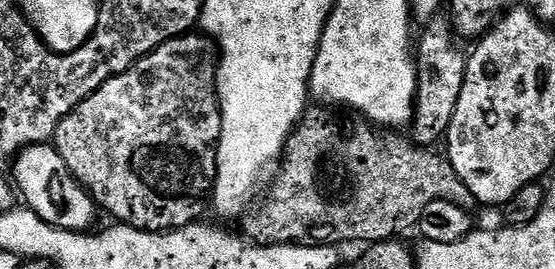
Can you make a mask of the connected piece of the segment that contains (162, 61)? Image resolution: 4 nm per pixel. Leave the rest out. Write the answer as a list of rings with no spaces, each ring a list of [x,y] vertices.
[[[186,33],[178,35],[177,38],[168,39],[166,43],[156,47],[150,55],[138,59],[122,75],[108,79],[99,90],[88,95],[70,115],[62,119],[57,127],[55,146],[59,157],[63,157],[67,169],[71,169],[71,173],[88,191],[94,204],[100,210],[102,207],[107,214],[114,215],[117,218],[114,220],[118,224],[134,227],[140,231],[160,233],[187,227],[190,223],[198,222],[204,216],[201,214],[204,213],[205,207],[207,211],[207,204],[213,194],[213,183],[217,180],[217,142],[221,136],[221,103],[217,100],[217,64],[218,60],[215,58],[214,48],[204,34]]]

